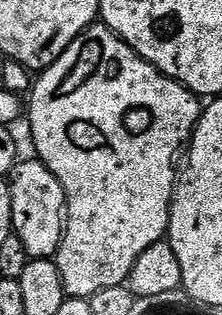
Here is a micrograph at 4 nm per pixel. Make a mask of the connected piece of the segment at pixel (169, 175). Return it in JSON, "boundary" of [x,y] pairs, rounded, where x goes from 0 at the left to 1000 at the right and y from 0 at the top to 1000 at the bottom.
{"boundary":[[[423,73],[378,105],[329,127],[320,149],[248,187],[207,219],[180,222],[185,244],[144,260],[140,292],[122,308],[122,371],[131,359],[131,422],[149,432],[149,460],[167,470],[162,495],[266,568],[293,610],[293,733],[275,746],[275,778],[257,787],[252,832],[266,873],[284,886],[297,946],[396,949],[446,924],[482,924],[500,911],[563,905],[581,867],[608,848],[626,810],[662,797],[698,768],[730,762],[761,737],[761,660],[779,651],[779,603],[806,571],[806,537],[779,521],[797,511],[797,483],[820,483],[824,463],[865,438],[869,413],[887,406],[887,375],[914,356],[901,317],[851,283],[739,244],[694,206],[662,200],[599,152],[550,124],[523,117],[464,73]]]}

